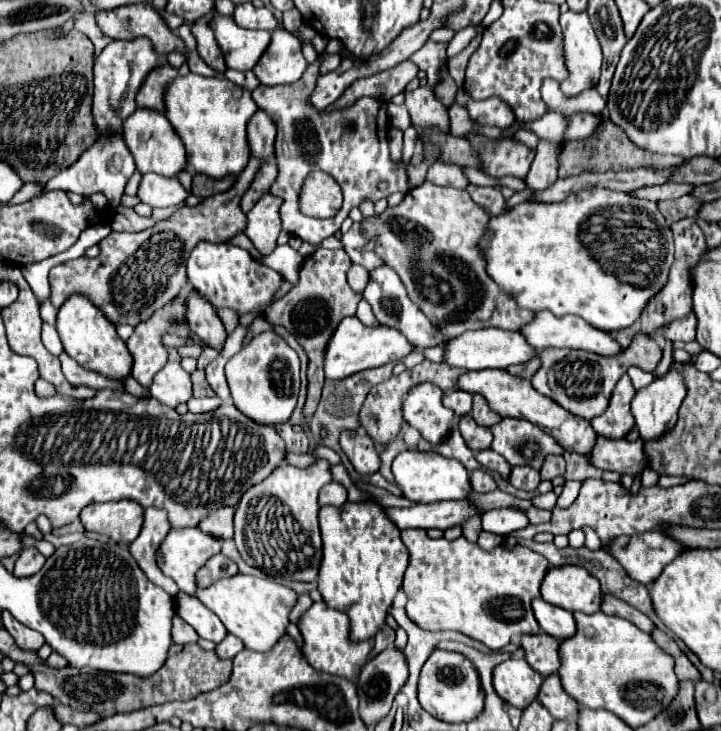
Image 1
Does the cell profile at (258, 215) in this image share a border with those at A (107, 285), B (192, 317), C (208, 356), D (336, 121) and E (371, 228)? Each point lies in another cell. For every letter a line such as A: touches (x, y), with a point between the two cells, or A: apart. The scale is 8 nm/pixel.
A: touches (246, 223)
B: apart
C: apart
D: touches (278, 207)
E: apart

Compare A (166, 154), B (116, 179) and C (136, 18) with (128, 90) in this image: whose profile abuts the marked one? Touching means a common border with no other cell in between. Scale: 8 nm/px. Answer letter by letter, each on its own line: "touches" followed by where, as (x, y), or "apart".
A: touches (127, 117)
B: touches (109, 132)
C: touches (147, 38)

